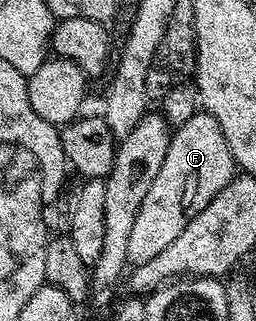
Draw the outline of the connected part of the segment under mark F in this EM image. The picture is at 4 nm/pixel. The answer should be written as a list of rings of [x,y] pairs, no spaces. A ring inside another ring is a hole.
[[[198,113],[190,117],[190,121],[179,124],[172,132],[166,161],[162,161],[162,169],[158,169],[158,177],[154,177],[154,185],[150,185],[150,193],[142,197],[142,209],[138,209],[126,248],[129,264],[145,263],[158,257],[158,253],[162,253],[162,249],[166,249],[166,245],[170,245],[170,241],[174,241],[174,237],[178,237],[178,233],[182,233],[182,229],[214,201],[217,193],[226,189],[237,171],[222,125],[218,125],[214,116]]]

